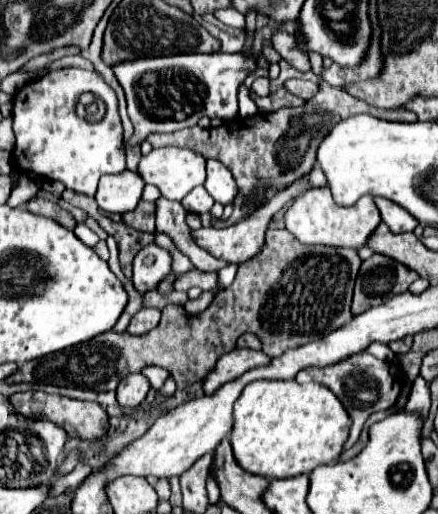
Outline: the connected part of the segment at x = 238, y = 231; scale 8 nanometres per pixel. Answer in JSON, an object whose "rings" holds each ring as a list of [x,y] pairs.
{"rings":[[[305,175],[305,177],[301,177],[299,181],[293,181],[293,185],[287,185],[287,189],[283,187],[281,191],[277,191],[275,195],[271,195],[267,201],[265,201],[265,205],[259,205],[255,211],[251,211],[245,219],[241,219],[237,225],[231,225],[231,227],[225,227],[225,229],[197,229],[197,231],[191,231],[193,233],[193,237],[195,237],[195,241],[197,241],[197,245],[199,247],[203,247],[205,251],[209,251],[213,257],[217,257],[217,259],[223,259],[223,261],[227,261],[227,263],[243,263],[243,261],[247,261],[249,257],[255,257],[257,253],[259,253],[259,249],[261,249],[261,241],[263,241],[263,237],[265,237],[265,231],[267,231],[267,225],[269,225],[269,221],[271,221],[271,217],[287,203],[287,201],[291,201],[291,199],[295,199],[301,191],[305,191],[309,187],[309,177]]]}

